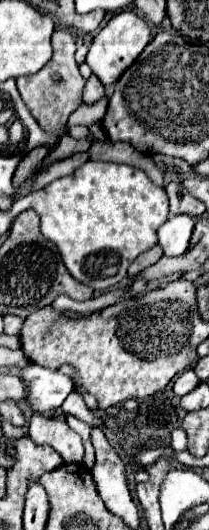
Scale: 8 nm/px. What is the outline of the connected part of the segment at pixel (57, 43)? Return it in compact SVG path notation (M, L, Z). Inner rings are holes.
M56 29L52 35L52 47L54 47L54 57L50 59L48 65L44 65L38 73L34 75L26 75L26 77L18 77L18 91L22 95L22 101L26 103L26 107L30 109L32 117L38 121L38 125L46 131L46 133L60 133L66 127L68 117L84 105L82 93L84 93L84 77L78 71L78 63L74 59L74 51L76 51L76 41L74 37L64 31L64 29Z

